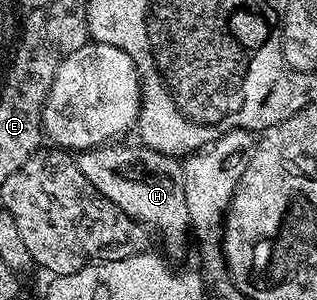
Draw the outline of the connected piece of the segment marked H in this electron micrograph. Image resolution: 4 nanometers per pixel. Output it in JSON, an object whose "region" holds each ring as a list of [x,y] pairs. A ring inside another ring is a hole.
{"region":[[[107,142],[96,148],[79,151],[76,156],[78,169],[84,174],[84,178],[88,178],[88,182],[92,182],[92,186],[96,186],[96,190],[100,190],[100,194],[104,194],[104,198],[108,198],[108,202],[120,206],[124,214],[128,214],[147,229],[155,228],[162,239],[162,248],[167,252],[165,255],[171,261],[178,260],[186,252],[186,236],[188,240],[188,233],[191,231],[188,202],[184,199],[182,160],[177,156],[147,148],[138,142],[122,143],[126,142]]]}

